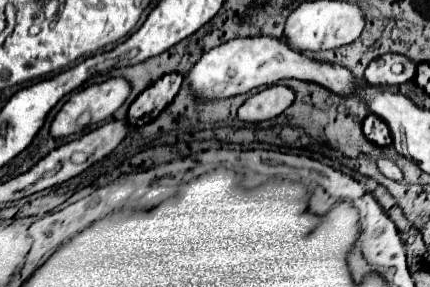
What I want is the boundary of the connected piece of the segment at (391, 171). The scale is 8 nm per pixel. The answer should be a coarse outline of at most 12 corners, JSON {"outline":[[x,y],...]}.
{"outline":[[378,159],[382,175],[402,181],[402,171],[390,159]]}

